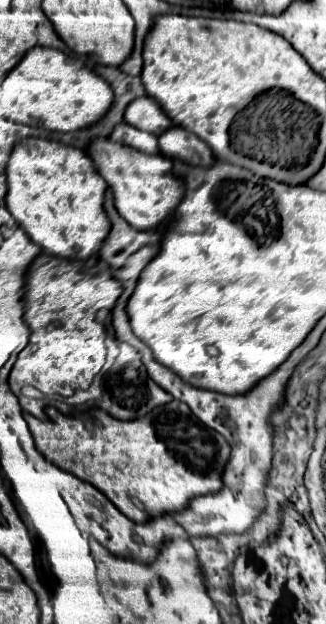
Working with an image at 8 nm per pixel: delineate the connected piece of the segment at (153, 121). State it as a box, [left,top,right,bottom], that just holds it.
[125,97,173,137]

